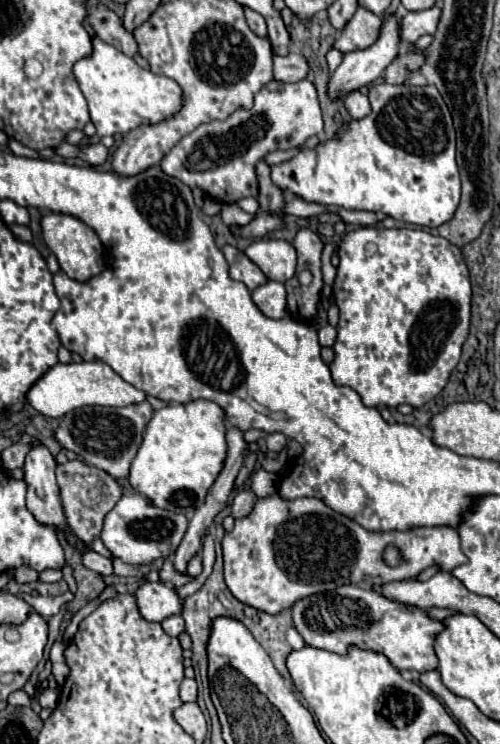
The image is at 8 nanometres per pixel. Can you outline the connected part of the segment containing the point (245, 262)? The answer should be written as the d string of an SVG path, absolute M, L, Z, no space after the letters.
M224 246L224 256L228 260L230 276L238 282L244 282L248 290L254 290L254 288L258 288L260 284L264 284L268 280L264 276L264 272L244 252L238 252L232 246Z

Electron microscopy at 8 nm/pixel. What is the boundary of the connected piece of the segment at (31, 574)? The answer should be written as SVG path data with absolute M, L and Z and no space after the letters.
M22 566L22 568L18 568L18 570L16 570L14 580L16 580L18 584L36 582L36 580L38 580L38 572L36 572L36 570L32 570L32 568L28 568L28 566Z

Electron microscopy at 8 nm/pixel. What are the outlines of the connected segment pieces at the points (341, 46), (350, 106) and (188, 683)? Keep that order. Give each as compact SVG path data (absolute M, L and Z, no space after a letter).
M360 6L358 12L352 16L352 20L346 24L346 28L338 34L334 48L340 50L342 54L370 48L370 44L374 44L374 40L378 40L380 30L382 30L380 16L374 16L372 12L368 12Z
M350 92L346 98L344 98L344 106L346 110L350 112L350 116L354 120L360 120L362 116L368 116L370 114L370 102L368 102L368 96L360 94L360 92Z
M184 678L182 686L180 686L180 698L182 698L182 702L196 702L196 698L198 698L198 686L196 686L196 680Z

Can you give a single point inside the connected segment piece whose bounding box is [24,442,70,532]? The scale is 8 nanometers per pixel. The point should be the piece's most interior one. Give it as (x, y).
(43, 500)

